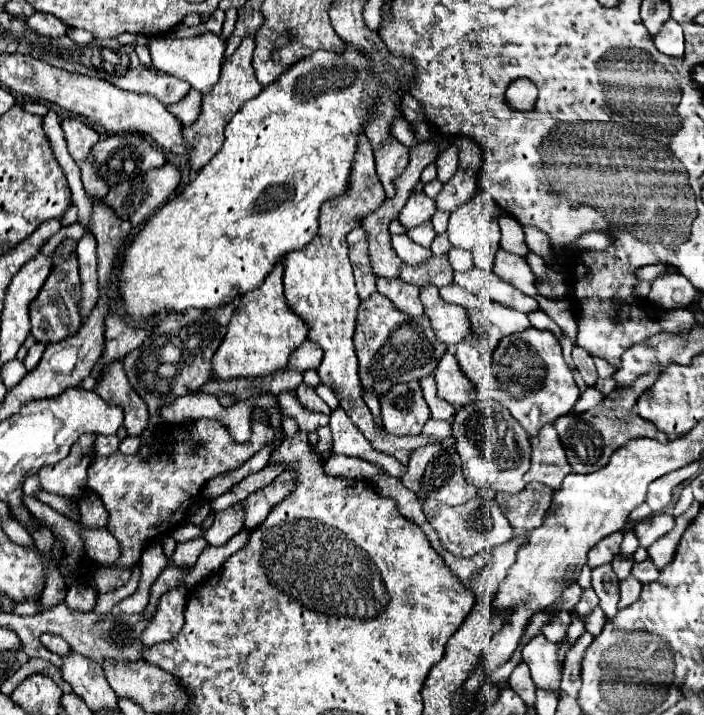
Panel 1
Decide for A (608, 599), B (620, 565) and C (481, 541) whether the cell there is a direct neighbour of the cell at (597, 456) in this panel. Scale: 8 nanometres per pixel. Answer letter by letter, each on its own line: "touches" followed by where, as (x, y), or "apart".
A: apart
B: apart
C: apart

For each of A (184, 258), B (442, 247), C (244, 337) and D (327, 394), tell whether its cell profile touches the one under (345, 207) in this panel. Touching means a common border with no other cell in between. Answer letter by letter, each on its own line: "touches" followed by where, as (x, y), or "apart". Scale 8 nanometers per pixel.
A: touches (329, 199)
B: apart
C: touches (288, 303)
D: touches (333, 392)

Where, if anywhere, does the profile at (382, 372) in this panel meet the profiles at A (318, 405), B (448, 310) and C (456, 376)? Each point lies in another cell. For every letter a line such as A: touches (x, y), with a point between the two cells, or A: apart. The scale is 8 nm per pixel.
A: apart
B: touches (434, 331)
C: touches (438, 362)

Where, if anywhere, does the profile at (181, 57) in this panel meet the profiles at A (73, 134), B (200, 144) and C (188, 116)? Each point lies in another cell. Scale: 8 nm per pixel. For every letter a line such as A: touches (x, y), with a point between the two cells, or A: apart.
A: apart
B: touches (218, 78)
C: touches (197, 90)

